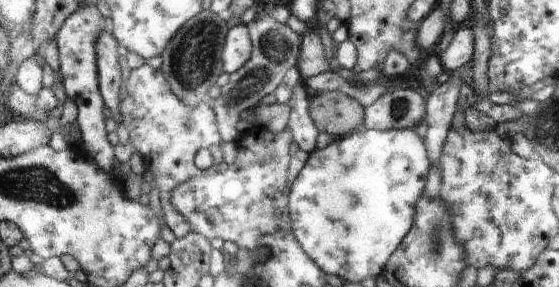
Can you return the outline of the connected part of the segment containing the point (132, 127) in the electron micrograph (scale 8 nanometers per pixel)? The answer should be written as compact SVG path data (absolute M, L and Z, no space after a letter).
M148 64L132 69L125 85L125 97L119 104L119 108L123 124L128 130L129 144L142 154L145 170L152 174L168 228L177 239L186 237L192 232L191 224L180 211L173 207L171 197L178 185L182 185L202 172L194 163L194 156L198 150L208 148L215 158L215 166L224 162L221 147L223 140L216 112L207 103L190 106L182 102L173 93L168 78L161 68L155 69Z

